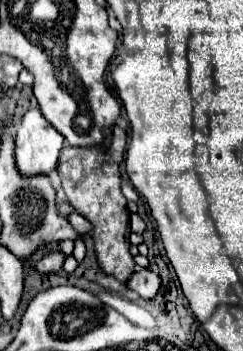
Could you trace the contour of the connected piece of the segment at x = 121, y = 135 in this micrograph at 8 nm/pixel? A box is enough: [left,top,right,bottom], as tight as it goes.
[59,126,135,284]

